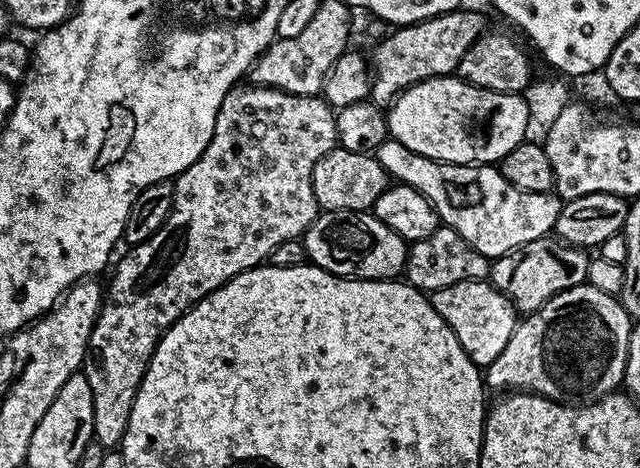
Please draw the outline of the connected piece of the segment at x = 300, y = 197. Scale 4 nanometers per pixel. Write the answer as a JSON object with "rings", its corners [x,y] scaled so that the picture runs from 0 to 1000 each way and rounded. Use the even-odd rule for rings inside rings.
{"rings":[[[378,177],[359,192],[359,201],[344,220],[344,237],[338,246],[338,271],[325,314],[306,340],[306,348],[295,353],[289,365],[270,380],[272,432],[266,444],[263,468],[225,519],[208,526],[203,543],[186,562],[177,568],[178,585],[172,592],[172,618],[169,609],[169,639],[161,641],[159,662],[153,667],[150,690],[144,699],[141,718],[141,744],[134,750],[131,795],[138,818],[144,827],[147,859],[147,929],[145,940],[155,942],[166,964],[178,964],[191,949],[191,932],[200,912],[200,895],[206,878],[206,861],[213,853],[213,835],[228,799],[231,776],[238,767],[241,746],[247,739],[247,724],[258,705],[272,697],[280,682],[297,662],[313,639],[319,639],[331,622],[338,622],[350,605],[356,605],[369,588],[375,588],[389,575],[405,573],[438,528],[438,519],[467,513],[477,500],[478,487],[497,466],[500,453],[497,427],[488,400],[488,365],[491,353],[506,340],[528,310],[528,254],[523,235],[502,205],[483,207],[481,203],[456,203],[436,190],[414,190],[411,182],[395,177]]]}

